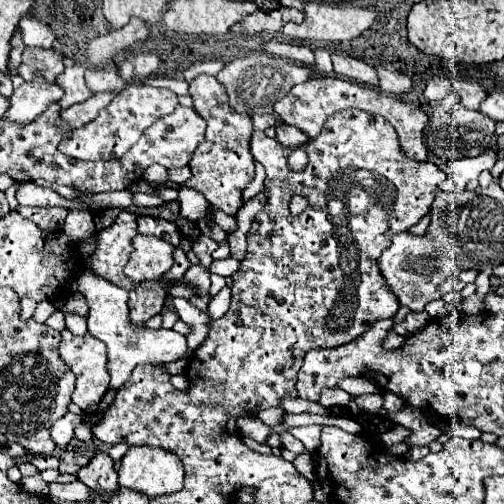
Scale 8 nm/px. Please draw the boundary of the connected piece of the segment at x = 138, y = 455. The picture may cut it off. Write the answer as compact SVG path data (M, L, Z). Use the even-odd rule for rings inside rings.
M133 446L121 458L119 484L131 490L139 490L145 496L171 494L181 490L177 488L173 474L175 468L177 458L169 450L155 446Z

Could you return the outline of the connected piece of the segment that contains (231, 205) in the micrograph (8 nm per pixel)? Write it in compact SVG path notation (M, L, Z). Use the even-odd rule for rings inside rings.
M197 76L189 82L189 96L193 98L193 108L197 114L207 120L207 140L195 150L189 160L191 178L185 182L187 188L195 188L201 192L211 208L219 208L225 214L233 216L241 206L241 194L245 186L255 176L255 162L249 154L249 134L253 132L253 124L249 114L235 112L227 102L227 92L223 84L215 76Z

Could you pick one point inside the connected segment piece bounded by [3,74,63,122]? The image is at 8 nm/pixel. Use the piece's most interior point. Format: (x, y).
(29, 99)

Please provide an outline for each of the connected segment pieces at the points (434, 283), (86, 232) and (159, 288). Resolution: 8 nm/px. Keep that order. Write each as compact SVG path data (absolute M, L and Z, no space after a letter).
M399 232L393 236L393 244L381 254L379 268L385 282L399 298L399 304L411 308L413 312L421 312L427 302L441 298L439 284L453 274L453 262L461 252L463 246L459 246L457 238L453 238L451 234L435 240L429 234L413 236L411 232Z
M71 210L69 216L67 216L67 220L65 220L63 234L67 234L73 242L89 240L89 238L95 234L95 224L93 224L91 212Z
M145 280L139 282L129 292L129 310L131 310L131 322L143 326L145 320L159 314L163 310L165 296L173 282L165 280Z

